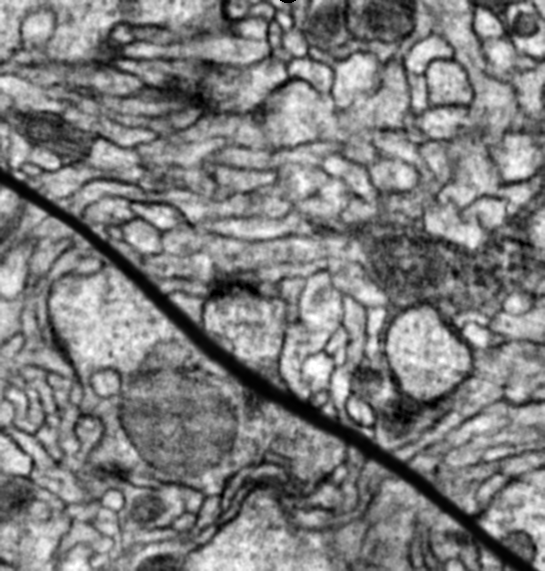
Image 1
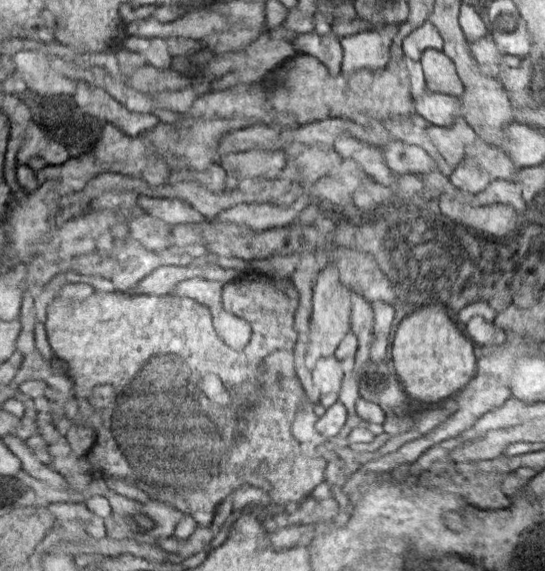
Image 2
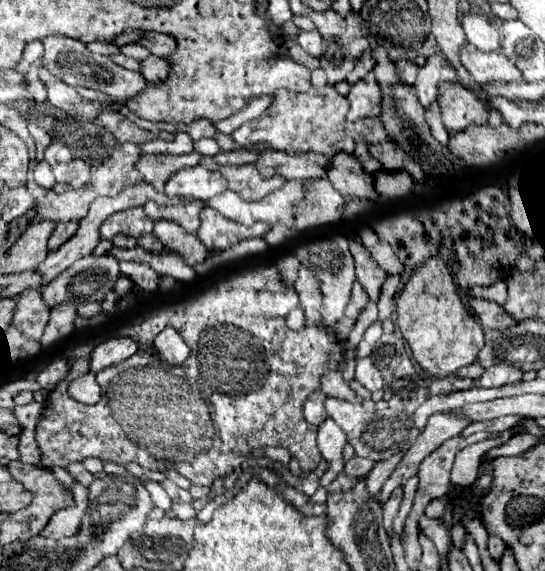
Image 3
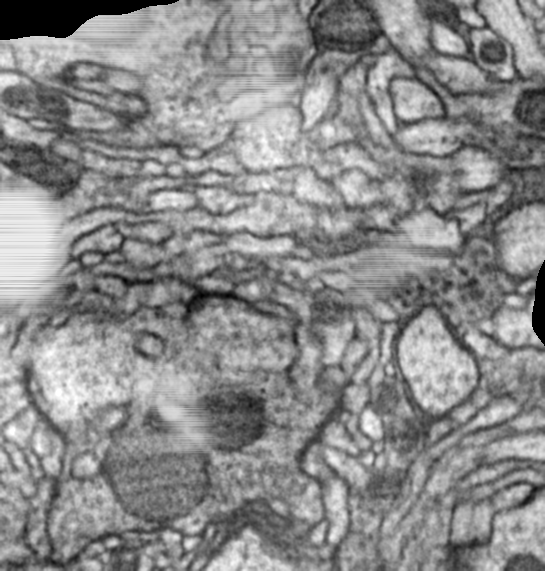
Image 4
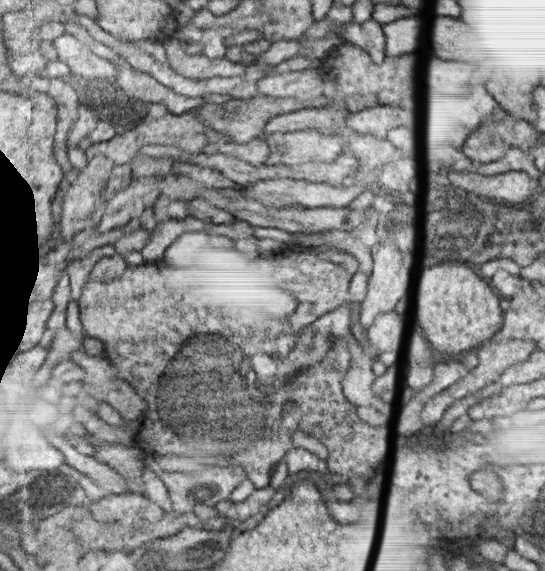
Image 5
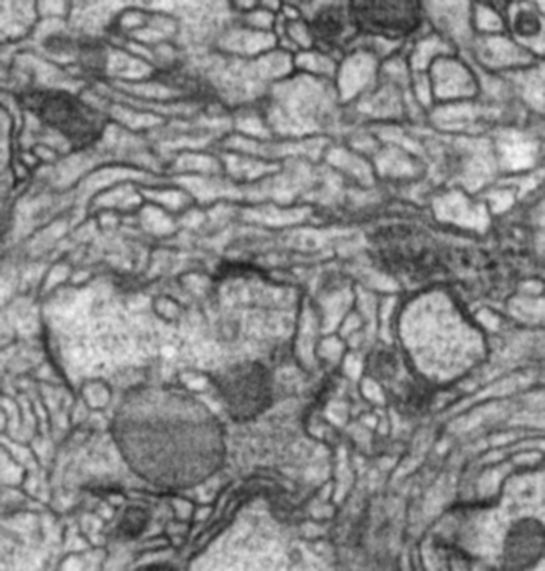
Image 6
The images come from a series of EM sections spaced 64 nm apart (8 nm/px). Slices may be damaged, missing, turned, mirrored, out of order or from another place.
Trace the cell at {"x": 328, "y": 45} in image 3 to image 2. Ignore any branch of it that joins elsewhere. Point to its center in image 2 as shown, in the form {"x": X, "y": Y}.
{"x": 336, "y": 1}

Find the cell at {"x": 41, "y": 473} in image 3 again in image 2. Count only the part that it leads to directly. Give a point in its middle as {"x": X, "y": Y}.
{"x": 9, "y": 539}

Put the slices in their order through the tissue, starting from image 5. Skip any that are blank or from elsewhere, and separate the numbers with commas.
5, 2, 1, 6, 4, 3

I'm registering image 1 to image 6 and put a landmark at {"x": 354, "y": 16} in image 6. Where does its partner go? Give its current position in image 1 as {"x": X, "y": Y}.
{"x": 350, "y": 22}

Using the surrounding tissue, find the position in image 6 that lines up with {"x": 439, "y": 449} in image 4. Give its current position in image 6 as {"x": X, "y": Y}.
{"x": 446, "y": 415}

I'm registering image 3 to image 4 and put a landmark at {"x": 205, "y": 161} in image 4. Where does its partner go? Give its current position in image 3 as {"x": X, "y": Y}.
{"x": 238, "y": 137}

